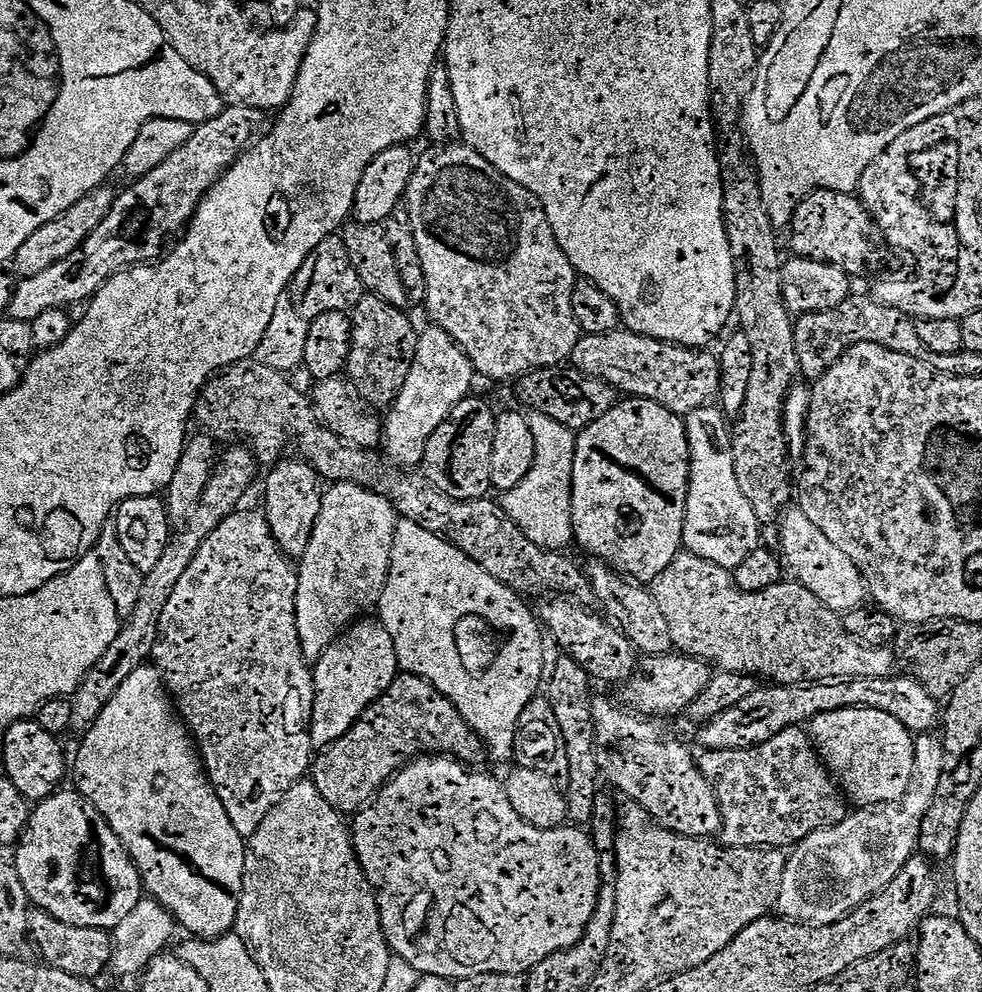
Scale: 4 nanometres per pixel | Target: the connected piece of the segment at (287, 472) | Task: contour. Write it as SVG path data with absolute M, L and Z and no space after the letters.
M303 458L284 460L268 476L264 484L264 505L262 511L268 520L270 530L280 547L292 558L303 558L306 546L314 534L318 514L322 514L322 502L326 491L324 477L317 474L314 466Z

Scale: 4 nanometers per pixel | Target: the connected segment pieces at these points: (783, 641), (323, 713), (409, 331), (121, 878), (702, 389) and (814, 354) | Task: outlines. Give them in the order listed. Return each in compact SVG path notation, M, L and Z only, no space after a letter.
M682 550L676 555L676 560L665 570L662 575L656 577L654 581L654 595L658 605L662 608L662 613L666 614L667 625L670 626L670 633L675 644L681 653L695 656L697 660L703 660L709 665L726 672L741 672L747 676L763 678L776 686L787 686L790 684L819 684L821 682L835 682L838 680L857 680L858 678L886 678L893 675L888 668L888 654L892 648L882 645L870 645L865 640L860 640L854 634L848 632L841 613L828 609L810 590L803 587L799 582L781 582L770 586L770 590L761 592L747 592L736 585L736 577L729 569L718 566L706 558L698 558L693 552Z
M361 619L341 632L340 637L322 654L322 658L315 661L312 673L312 684L316 687L314 702L312 703L313 749L323 750L330 747L334 742L338 742L338 738L346 735L356 725L360 715L396 681L400 663L394 650L394 638L390 638L390 634L384 629L383 624L375 619L372 619L373 621L368 619Z
M365 293L352 312L352 348L346 367L361 399L371 407L389 407L405 385L417 354L419 329L414 328L403 309L372 293Z
M71 791L55 792L31 809L28 829L15 849L14 863L22 878L22 886L26 886L29 901L39 911L48 912L70 926L114 930L145 895L144 881L126 846L118 834L114 834L106 818L79 791Z
M615 330L608 333L581 335L578 346L572 351L571 363L588 376L602 378L602 382L614 386L617 393L623 394L625 397L653 400L666 406L666 410L687 418L694 410L709 407L720 395L720 361L710 353L711 351L708 350L684 348L680 344L655 340L637 332Z
M853 294L846 302L842 302L842 306L834 306L834 310L811 312L795 321L797 358L800 359L799 375L808 379L805 381L819 380L820 376L826 374L826 370L830 370L830 366L834 366L838 358L842 358L842 354L855 344L881 344L933 366L941 363L942 358L926 350L926 342L918 338L915 319L902 310L894 309L869 296Z

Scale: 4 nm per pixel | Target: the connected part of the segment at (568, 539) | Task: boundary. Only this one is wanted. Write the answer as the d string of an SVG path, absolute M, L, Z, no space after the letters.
M542 412L535 413L530 421L536 447L533 468L516 488L503 493L502 507L508 517L530 538L530 542L534 542L539 548L564 550L574 540L572 471L577 433Z

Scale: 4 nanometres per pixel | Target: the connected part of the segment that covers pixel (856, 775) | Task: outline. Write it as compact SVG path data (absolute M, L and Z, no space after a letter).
M869 708L834 710L830 714L818 714L811 720L810 735L824 767L832 773L837 785L853 805L894 804L907 794L907 786L914 773L916 742L913 733L902 724L900 717Z

